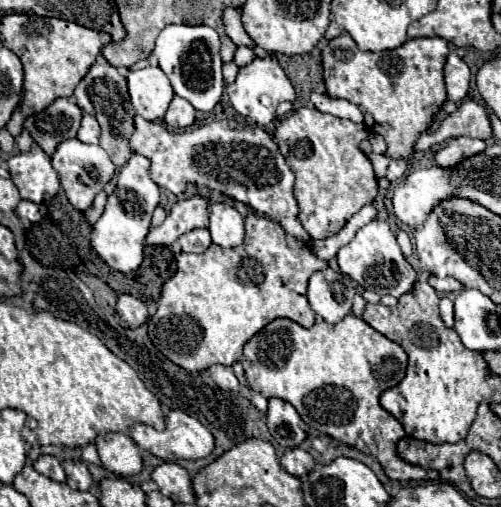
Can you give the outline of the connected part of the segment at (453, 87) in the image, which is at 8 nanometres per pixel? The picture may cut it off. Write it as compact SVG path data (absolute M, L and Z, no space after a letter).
M450 54L444 66L444 78L446 78L446 90L448 90L448 100L460 102L468 94L468 84L470 84L470 68L462 58L456 54Z

